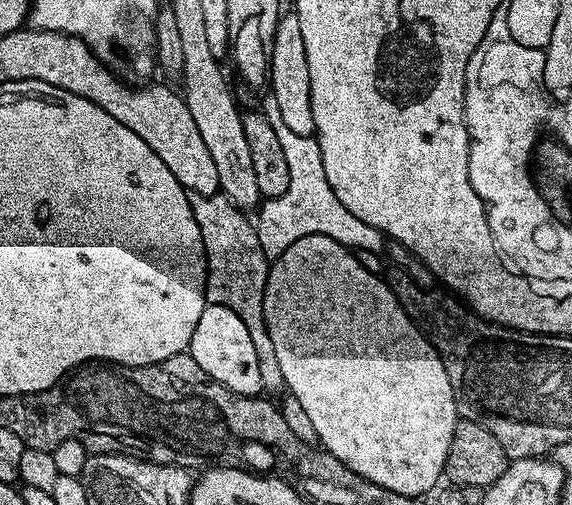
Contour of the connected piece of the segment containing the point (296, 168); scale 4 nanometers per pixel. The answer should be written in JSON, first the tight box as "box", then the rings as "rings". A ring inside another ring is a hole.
{"box":[254,94,386,262],"rings":[[[271,94],[264,96],[262,111],[270,126],[274,126],[274,134],[278,134],[282,154],[286,154],[286,166],[290,168],[290,184],[285,194],[265,199],[258,208],[260,217],[255,217],[254,220],[258,242],[262,246],[265,258],[275,262],[287,248],[298,242],[298,238],[307,236],[334,238],[334,242],[343,244],[349,250],[359,250],[361,253],[383,253],[386,248],[384,233],[362,222],[362,218],[354,218],[354,214],[350,214],[350,210],[346,210],[346,206],[338,202],[334,190],[330,190],[330,182],[326,182],[326,168],[322,166],[320,143],[316,141],[315,135],[299,136],[294,134],[294,130],[289,130],[278,110],[278,102],[274,102]]]}

